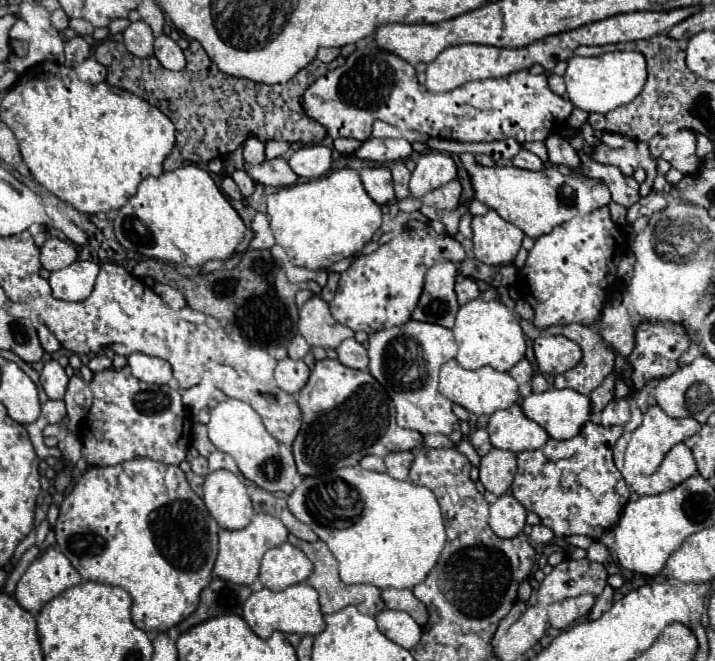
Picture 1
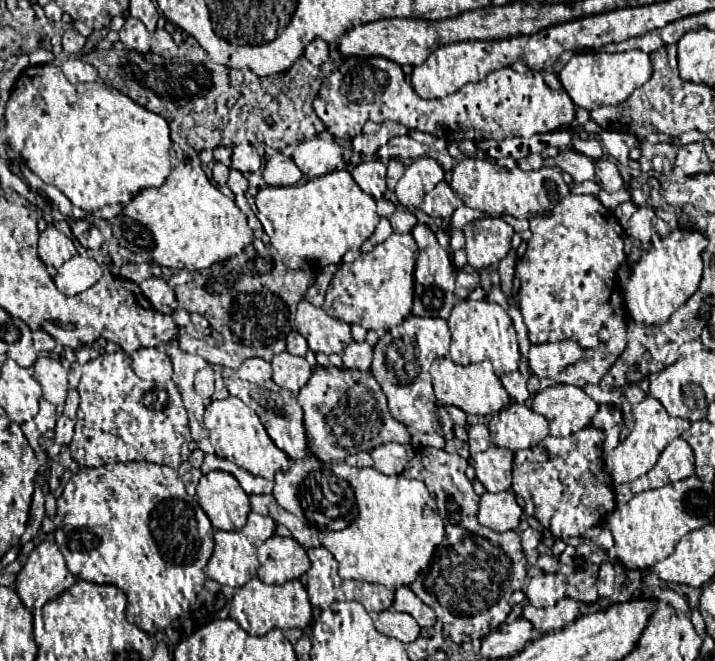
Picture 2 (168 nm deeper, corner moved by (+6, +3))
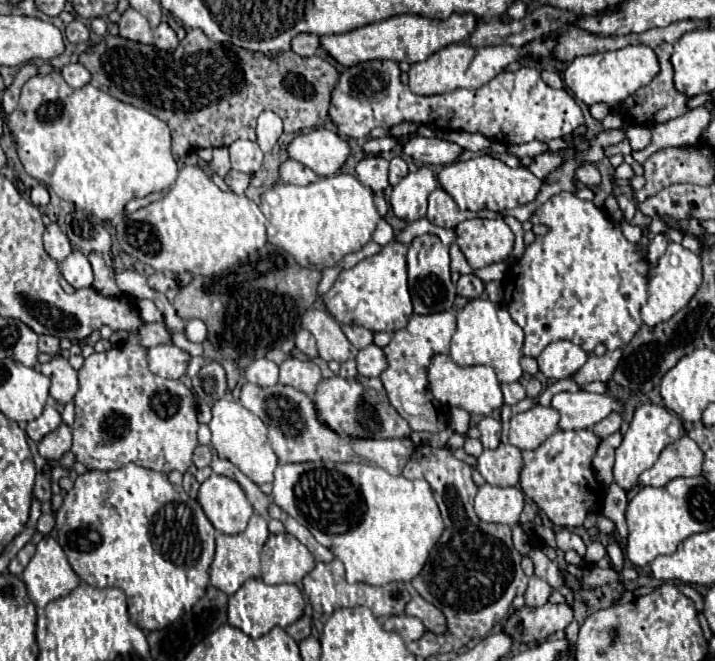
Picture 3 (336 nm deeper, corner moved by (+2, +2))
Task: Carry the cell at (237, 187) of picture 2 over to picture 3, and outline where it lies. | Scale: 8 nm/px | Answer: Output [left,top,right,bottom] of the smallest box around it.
[224,171,250,195]

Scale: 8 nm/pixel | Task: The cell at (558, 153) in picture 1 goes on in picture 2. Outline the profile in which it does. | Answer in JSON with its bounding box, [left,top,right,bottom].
[556,150,594,182]

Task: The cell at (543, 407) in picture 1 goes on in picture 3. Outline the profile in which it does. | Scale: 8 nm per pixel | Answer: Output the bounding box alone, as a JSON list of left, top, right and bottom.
[552,391,622,429]

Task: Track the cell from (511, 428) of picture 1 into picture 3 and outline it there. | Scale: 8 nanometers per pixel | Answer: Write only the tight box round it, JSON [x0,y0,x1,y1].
[502,405,560,449]

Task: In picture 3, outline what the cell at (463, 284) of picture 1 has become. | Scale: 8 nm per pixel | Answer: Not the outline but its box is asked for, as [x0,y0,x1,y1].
[458,275,484,299]

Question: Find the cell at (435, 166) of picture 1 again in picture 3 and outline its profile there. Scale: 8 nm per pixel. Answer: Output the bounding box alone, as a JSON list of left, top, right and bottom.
[390,167,438,221]

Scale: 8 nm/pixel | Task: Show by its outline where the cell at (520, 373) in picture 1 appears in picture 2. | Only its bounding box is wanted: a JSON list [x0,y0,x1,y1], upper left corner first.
[500,372,528,402]

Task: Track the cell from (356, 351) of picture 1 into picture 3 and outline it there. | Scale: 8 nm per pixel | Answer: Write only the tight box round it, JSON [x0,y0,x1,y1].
[356,345,386,377]

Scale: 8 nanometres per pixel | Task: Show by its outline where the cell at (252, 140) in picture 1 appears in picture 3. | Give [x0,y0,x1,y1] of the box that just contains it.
[230,141,264,173]

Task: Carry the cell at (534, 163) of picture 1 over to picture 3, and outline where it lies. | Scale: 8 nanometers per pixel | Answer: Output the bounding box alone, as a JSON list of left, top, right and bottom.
[528,151,562,179]

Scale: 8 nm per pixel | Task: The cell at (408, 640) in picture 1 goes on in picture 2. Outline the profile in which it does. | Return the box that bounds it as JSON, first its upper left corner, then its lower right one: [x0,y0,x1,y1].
[376,608,420,644]

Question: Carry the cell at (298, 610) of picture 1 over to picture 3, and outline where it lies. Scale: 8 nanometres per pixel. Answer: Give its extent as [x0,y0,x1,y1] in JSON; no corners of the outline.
[228,579,304,639]

